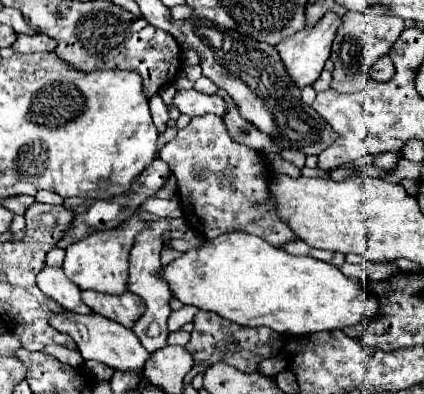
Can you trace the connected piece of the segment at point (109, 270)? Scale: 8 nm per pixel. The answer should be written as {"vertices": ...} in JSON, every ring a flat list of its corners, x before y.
{"vertices":[[132,216,122,228,118,230,104,230,90,234,82,238,80,242,74,242,72,246,66,248,66,258,64,258,64,274,80,286,80,290,96,290,104,294,124,294,128,290,128,254,134,244,136,234,148,226,148,222,138,220]]}

